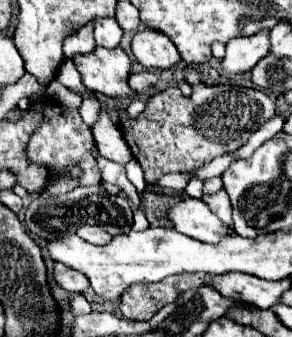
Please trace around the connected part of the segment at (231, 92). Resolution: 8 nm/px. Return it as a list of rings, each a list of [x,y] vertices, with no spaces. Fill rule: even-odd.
[[[184,67],[184,79],[192,87],[190,97],[184,97],[176,87],[170,87],[170,89],[164,89],[152,95],[146,101],[146,109],[138,117],[128,117],[126,109],[120,109],[118,113],[122,135],[126,143],[130,145],[134,159],[142,165],[144,179],[150,185],[154,185],[156,179],[160,179],[166,173],[192,173],[204,163],[210,163],[214,157],[236,151],[248,141],[248,137],[262,123],[266,123],[276,113],[274,101],[258,89],[246,89],[246,87],[236,87],[236,85],[206,85],[200,79],[192,81],[192,75],[202,75],[202,73],[198,67]]]

